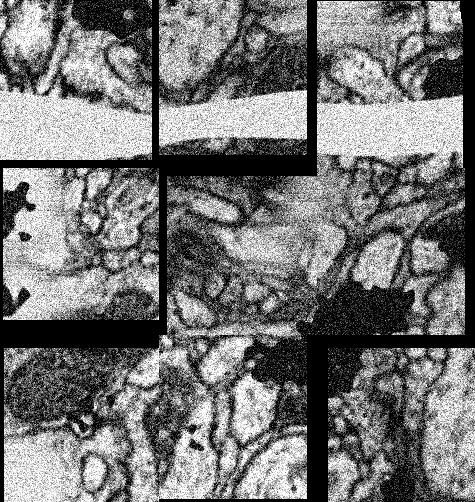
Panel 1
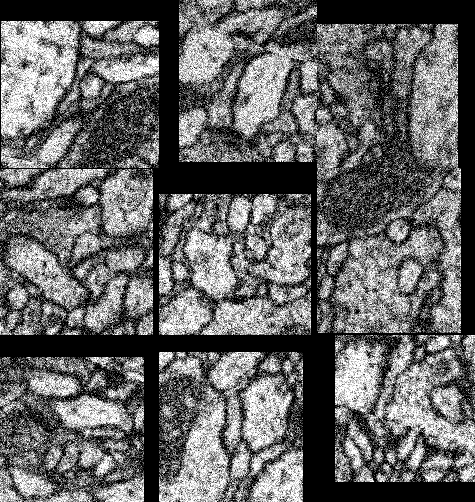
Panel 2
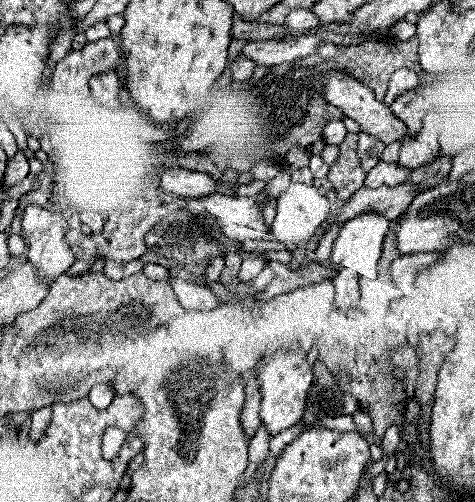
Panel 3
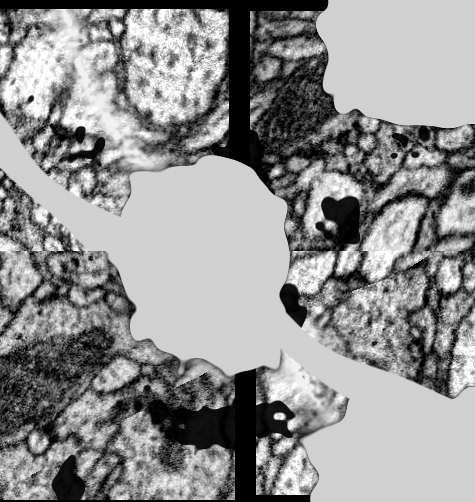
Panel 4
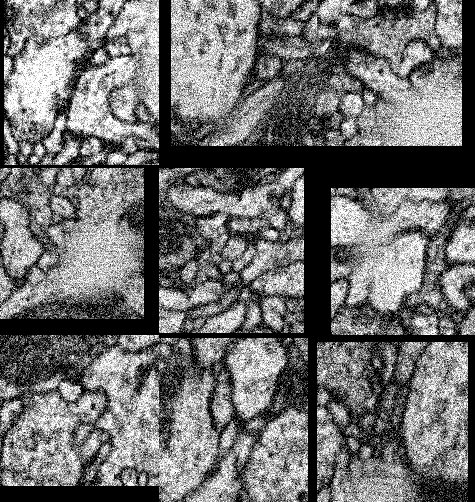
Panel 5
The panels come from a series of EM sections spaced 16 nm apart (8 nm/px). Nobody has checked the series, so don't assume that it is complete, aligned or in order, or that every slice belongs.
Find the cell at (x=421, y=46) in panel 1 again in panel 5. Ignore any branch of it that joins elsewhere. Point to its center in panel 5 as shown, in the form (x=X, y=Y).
(x=416, y=54)

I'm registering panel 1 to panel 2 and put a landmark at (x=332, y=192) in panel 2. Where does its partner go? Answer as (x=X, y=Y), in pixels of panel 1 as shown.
(x=16, y=384)

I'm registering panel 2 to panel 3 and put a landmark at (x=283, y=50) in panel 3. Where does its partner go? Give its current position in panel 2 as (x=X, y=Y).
(x=131, y=68)

